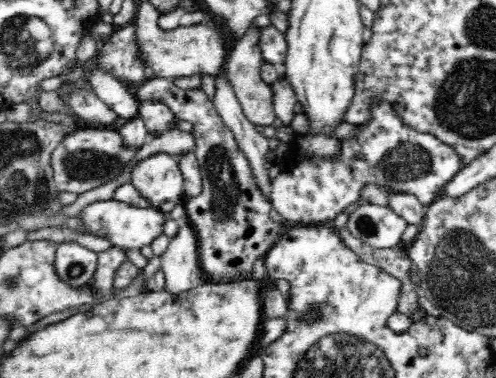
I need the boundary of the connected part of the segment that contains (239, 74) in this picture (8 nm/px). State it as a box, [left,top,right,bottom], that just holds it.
[226,26,276,128]

